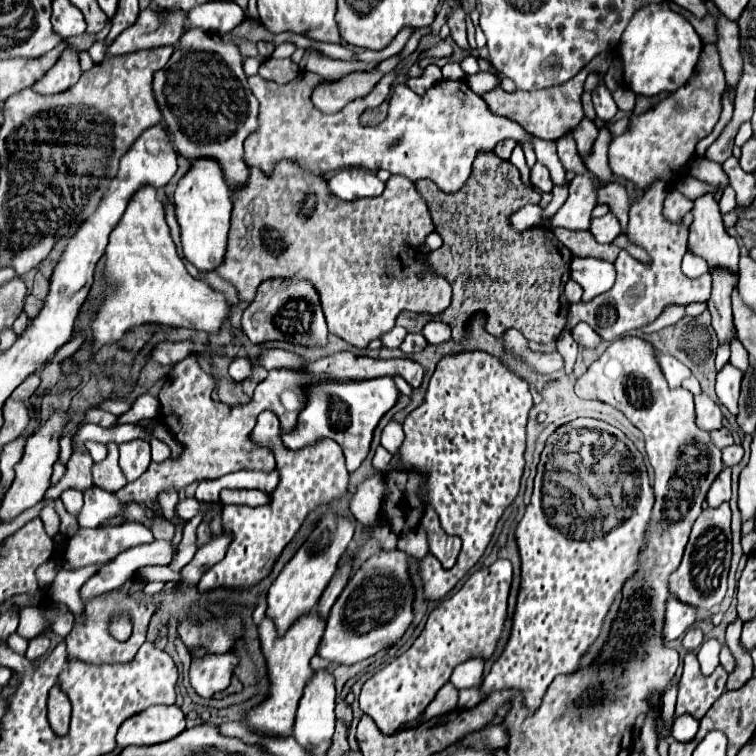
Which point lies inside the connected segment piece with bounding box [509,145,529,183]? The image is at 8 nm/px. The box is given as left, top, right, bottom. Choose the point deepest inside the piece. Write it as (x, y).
(517, 159)

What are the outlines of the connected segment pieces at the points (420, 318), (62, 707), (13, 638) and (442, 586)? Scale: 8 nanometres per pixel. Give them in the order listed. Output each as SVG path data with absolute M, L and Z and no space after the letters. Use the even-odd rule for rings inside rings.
M401 313L397 319L397 325L405 327L409 333L421 333L425 323L433 321L431 315L417 315L417 313Z
M59 687L51 689L49 695L49 723L51 729L57 736L64 736L68 733L71 717L71 704L69 699L65 699L63 691Z
M15 632L8 637L7 641L10 641L9 647L13 651L21 655L25 654L25 651L27 650L28 647L28 640L24 639L23 637L21 637Z
M427 555L427 559L421 561L421 577L427 599L441 599L447 593L447 589L455 587L451 585L451 575L447 575L447 571L437 563L437 559L433 559L433 555ZM423 563L429 565L423 567Z

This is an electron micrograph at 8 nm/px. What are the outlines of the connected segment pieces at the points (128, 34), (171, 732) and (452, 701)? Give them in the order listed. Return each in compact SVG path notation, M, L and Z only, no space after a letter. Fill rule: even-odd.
M147 9L141 11L137 23L125 29L107 49L105 55L117 57L125 53L135 53L141 49L155 49L163 45L175 45L181 37L185 17L181 11L163 11L157 15L155 11Z
M149 707L141 713L141 723L133 717L129 719L129 733L117 733L117 747L125 749L129 745L157 745L177 737L185 729L183 711L173 707Z
M447 683L439 693L437 693L437 699L427 707L425 711L425 721L431 719L431 717L437 717L437 715L443 715L443 713L449 713L457 709L457 689Z

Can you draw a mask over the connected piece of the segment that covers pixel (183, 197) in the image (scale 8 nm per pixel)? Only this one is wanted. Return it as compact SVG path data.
M195 159L191 163L193 167L179 181L175 191L175 215L181 225L181 243L185 259L193 263L199 273L211 273L223 263L227 251L227 233L233 209L231 191L217 163L213 163L211 159Z

